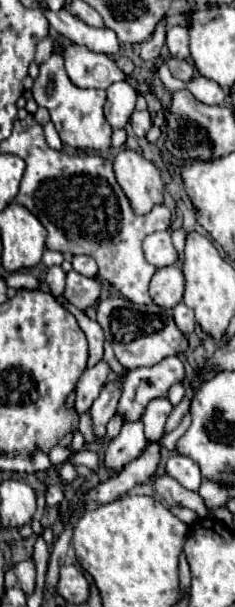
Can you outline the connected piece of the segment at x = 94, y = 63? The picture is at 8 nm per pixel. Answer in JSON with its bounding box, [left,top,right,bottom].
[63,45,125,89]

